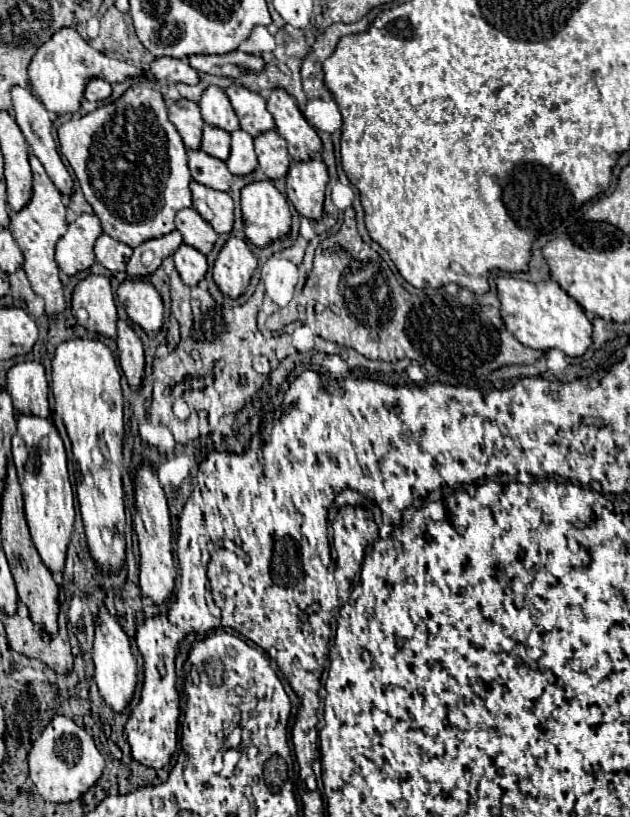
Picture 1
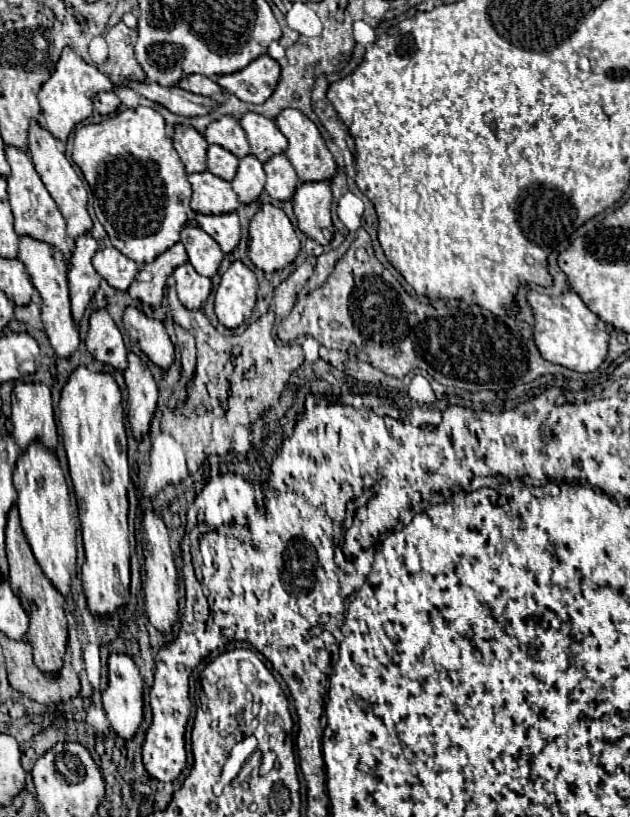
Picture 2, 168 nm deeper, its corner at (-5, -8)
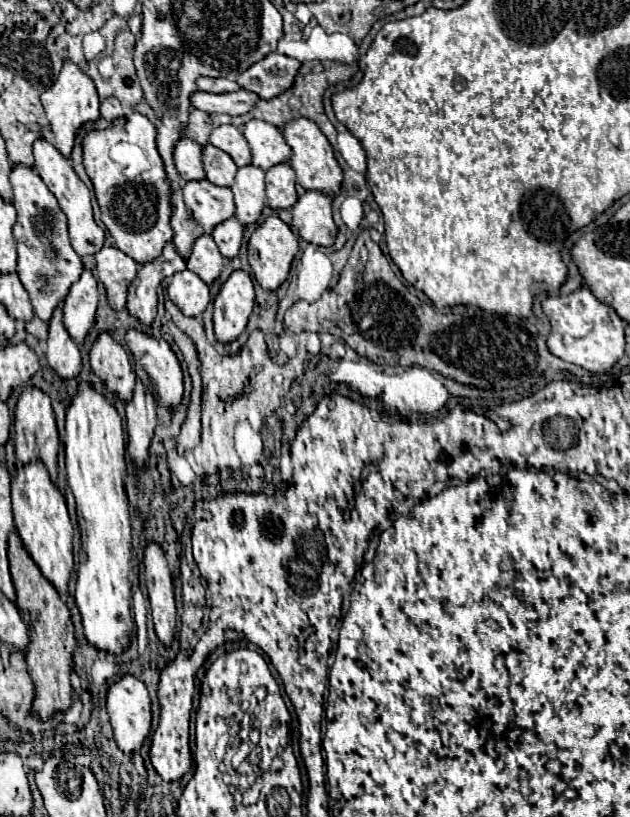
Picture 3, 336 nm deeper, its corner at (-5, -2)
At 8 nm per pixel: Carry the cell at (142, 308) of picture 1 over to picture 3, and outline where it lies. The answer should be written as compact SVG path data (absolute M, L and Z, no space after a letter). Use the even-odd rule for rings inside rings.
M129 329L125 343L151 377L161 403L177 407L183 397L183 373L171 345L161 337L147 335L141 329Z

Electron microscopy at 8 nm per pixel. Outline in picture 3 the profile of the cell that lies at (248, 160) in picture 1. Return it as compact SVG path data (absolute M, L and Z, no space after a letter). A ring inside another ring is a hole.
M255 165L239 167L231 187L237 205L237 219L247 225L255 223L265 205L265 171Z

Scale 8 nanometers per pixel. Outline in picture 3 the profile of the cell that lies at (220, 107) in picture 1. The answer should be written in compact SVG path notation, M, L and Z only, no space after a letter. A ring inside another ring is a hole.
M221 125L221 127L213 129L211 137L209 137L209 143L223 149L225 153L229 153L239 167L251 163L249 143L235 125Z

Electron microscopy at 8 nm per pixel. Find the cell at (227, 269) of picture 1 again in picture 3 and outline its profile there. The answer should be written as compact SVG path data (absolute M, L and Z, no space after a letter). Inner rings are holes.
M233 271L215 297L215 337L229 343L241 335L255 305L255 289L247 271Z

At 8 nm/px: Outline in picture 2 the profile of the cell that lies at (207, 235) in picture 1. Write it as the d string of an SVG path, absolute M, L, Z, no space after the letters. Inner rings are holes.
M185 227L181 231L181 243L187 249L189 263L199 275L213 277L223 259L221 247L201 227Z

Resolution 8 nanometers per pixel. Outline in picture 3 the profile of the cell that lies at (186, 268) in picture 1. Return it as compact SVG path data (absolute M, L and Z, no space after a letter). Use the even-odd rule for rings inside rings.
M189 269L173 275L167 293L171 301L189 317L201 315L211 301L209 285Z

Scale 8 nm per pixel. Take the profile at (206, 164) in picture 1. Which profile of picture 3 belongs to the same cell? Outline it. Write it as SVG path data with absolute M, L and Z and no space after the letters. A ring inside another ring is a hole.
M207 179L187 181L183 185L185 205L191 209L195 221L211 233L215 225L235 215L235 201L229 187L219 187Z

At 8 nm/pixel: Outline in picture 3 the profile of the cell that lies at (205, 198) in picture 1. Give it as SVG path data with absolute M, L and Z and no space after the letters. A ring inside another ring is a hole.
M229 217L227 221L215 225L211 235L213 235L221 255L231 259L231 257L235 257L239 253L241 239L243 239L243 225L239 225L237 217Z

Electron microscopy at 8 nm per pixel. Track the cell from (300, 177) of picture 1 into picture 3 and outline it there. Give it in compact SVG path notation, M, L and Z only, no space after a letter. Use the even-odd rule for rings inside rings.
M305 191L293 207L293 225L305 241L331 247L337 237L331 219L331 197L321 191Z

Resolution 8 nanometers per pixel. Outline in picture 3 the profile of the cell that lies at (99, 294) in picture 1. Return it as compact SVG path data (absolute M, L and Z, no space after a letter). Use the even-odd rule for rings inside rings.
M103 331L95 339L91 347L91 369L97 377L105 381L105 385L115 391L121 399L129 401L135 387L135 371L131 367L131 359L121 343L117 343L111 333Z

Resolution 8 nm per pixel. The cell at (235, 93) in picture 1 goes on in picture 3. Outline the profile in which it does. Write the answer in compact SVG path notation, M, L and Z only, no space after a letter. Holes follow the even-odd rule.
M251 119L243 125L243 135L249 141L253 163L263 171L277 163L289 161L291 147L285 143L281 129L275 125L261 119Z

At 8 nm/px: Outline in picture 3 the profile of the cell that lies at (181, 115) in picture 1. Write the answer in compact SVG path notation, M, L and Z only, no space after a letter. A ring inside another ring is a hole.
M189 137L179 139L179 145L175 145L173 157L175 157L175 167L183 181L193 181L193 179L205 179L205 169L201 161L203 147Z

